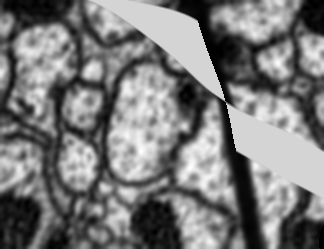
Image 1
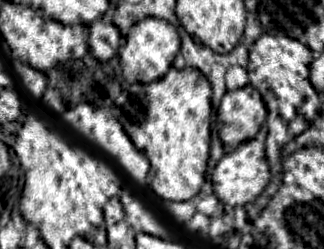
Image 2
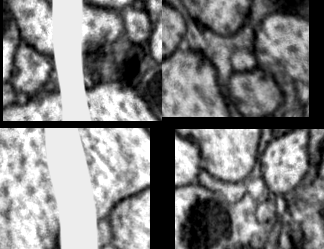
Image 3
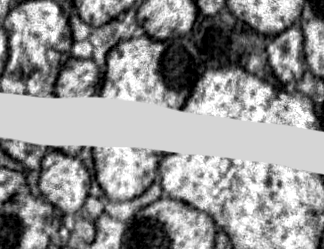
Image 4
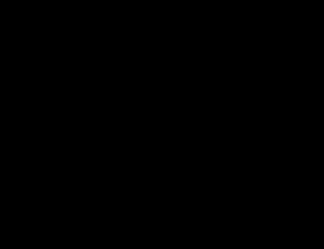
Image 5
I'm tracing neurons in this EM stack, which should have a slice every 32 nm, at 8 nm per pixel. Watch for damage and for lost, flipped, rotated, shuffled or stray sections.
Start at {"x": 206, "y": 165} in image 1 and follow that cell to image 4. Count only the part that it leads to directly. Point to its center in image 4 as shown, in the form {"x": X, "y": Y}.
{"x": 257, "y": 184}

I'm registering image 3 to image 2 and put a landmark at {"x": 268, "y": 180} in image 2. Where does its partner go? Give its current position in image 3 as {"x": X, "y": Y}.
{"x": 305, "y": 170}

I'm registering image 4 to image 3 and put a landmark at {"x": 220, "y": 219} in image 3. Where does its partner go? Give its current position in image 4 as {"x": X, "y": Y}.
{"x": 132, "y": 239}

